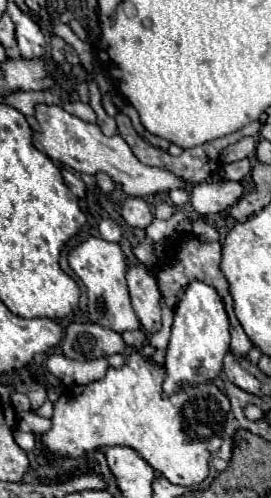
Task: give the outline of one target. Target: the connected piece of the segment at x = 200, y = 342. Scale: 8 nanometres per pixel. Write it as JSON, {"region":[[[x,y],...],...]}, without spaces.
{"region":[[[190,282],[176,304],[172,336],[166,350],[166,380],[164,380],[164,396],[174,394],[178,388],[186,384],[202,384],[214,380],[222,370],[224,354],[230,348],[230,322],[224,310],[224,302],[218,296],[218,290],[206,282]]]}

